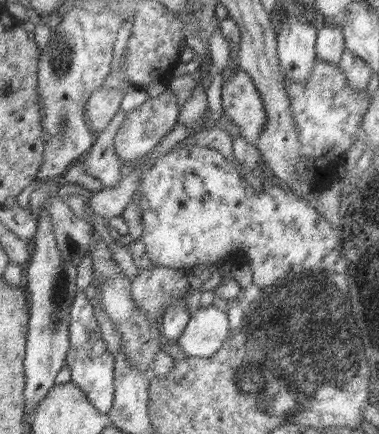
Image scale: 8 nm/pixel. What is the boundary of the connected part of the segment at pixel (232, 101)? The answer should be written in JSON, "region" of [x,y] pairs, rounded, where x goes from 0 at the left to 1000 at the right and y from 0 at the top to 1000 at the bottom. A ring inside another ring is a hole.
{"region":[[[628,161],[586,196],[588,265],[633,293],[633,316],[675,334],[697,288],[702,253],[660,175]]]}

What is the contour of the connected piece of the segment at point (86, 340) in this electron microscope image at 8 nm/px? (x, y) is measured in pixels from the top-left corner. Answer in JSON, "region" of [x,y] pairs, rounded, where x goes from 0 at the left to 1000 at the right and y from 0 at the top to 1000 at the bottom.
{"region":[[[203,671],[190,694],[185,717],[185,806],[179,809],[172,843],[187,853],[187,878],[208,889],[227,917],[264,947],[285,956],[298,933],[303,906],[301,889],[301,832],[282,802],[282,790],[269,781],[264,753],[248,730],[245,705],[222,671]]]}

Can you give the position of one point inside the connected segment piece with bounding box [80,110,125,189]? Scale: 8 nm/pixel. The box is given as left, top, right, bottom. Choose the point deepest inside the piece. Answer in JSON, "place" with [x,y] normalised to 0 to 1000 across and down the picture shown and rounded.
{"place":[266,371]}

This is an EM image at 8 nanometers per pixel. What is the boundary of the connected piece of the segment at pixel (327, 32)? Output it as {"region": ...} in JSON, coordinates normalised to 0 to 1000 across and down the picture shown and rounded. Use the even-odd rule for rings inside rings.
{"region":[[[847,55],[836,67],[834,127],[836,138],[855,147],[894,152],[910,115],[905,69],[894,60]]]}

